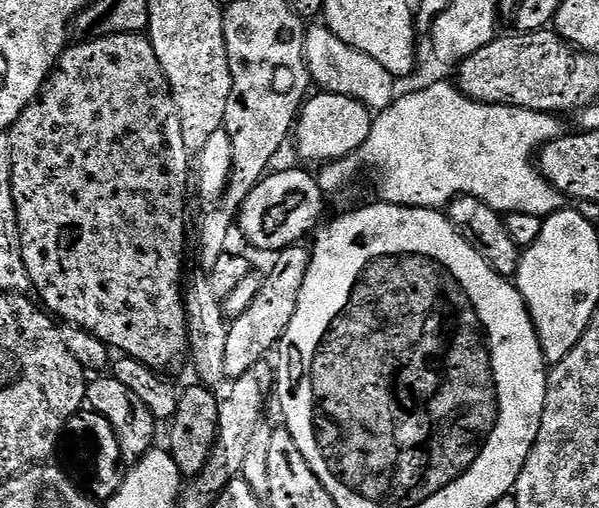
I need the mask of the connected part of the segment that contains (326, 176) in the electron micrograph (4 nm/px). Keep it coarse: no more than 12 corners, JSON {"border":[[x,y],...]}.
{"border":[[451,80],[397,96],[362,147],[385,205],[549,217],[566,198],[534,167],[561,118],[487,105]]}

